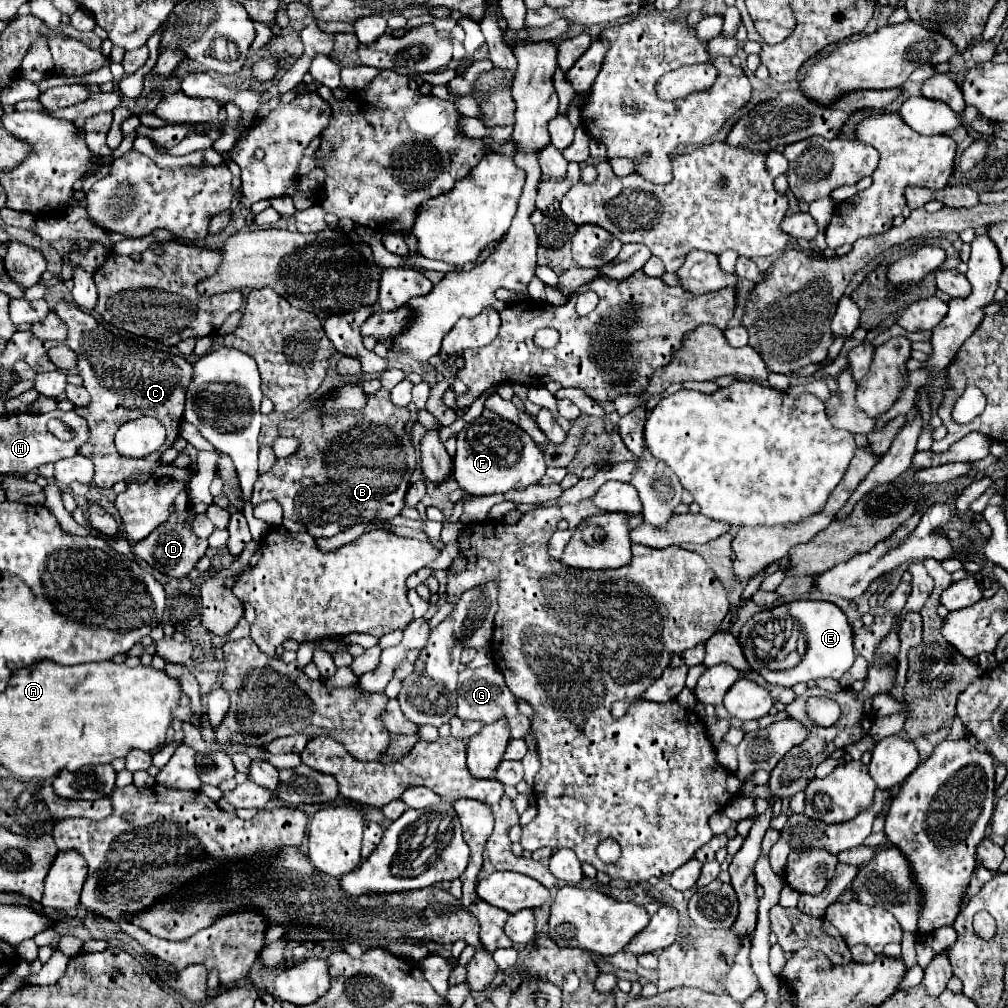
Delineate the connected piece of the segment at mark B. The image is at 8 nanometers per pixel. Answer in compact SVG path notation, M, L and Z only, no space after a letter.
M386 389L372 393L368 405L362 411L344 411L336 417L324 417L314 405L310 405L296 421L280 425L280 433L298 437L300 447L294 455L278 459L268 473L258 477L252 503L258 505L268 499L276 499L284 509L284 517L302 523L312 537L334 537L336 533L356 523L396 517L404 509L410 475L416 467L416 449L412 441L404 435L404 425L408 417L408 407L398 409L390 401L390 391Z

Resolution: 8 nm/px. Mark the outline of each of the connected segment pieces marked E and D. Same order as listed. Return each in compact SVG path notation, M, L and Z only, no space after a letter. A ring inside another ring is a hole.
M792 601L778 605L774 609L756 613L744 627L738 637L746 659L750 665L762 673L762 677L770 683L782 685L782 687L794 687L796 683L808 683L824 677L840 679L854 663L854 633L852 627L834 603L830 601ZM794 635L804 635L808 647L798 663L798 669L770 669L774 661L780 661L786 653L788 639ZM770 649L780 649L782 653L770 653Z
M186 489L176 497L174 503L174 513L170 515L170 519L166 523L162 523L158 529L154 529L154 533L150 533L150 537L134 543L134 553L138 559L146 561L150 567L154 567L156 571L168 575L168 577L176 577L182 579L186 577L194 565L204 557L206 549L208 549L208 541L196 537L192 533L192 529L188 529L188 515L190 515L190 505L188 505L188 495Z

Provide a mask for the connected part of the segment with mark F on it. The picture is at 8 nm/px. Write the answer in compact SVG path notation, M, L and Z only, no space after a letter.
M480 415L472 423L468 423L460 433L458 433L458 451L454 457L454 477L462 489L466 489L472 495L492 495L492 493L506 493L510 489L526 489L528 485L538 483L544 473L546 473L546 463L544 455L538 449L538 445L526 435L518 425L502 419L502 417L484 417Z

